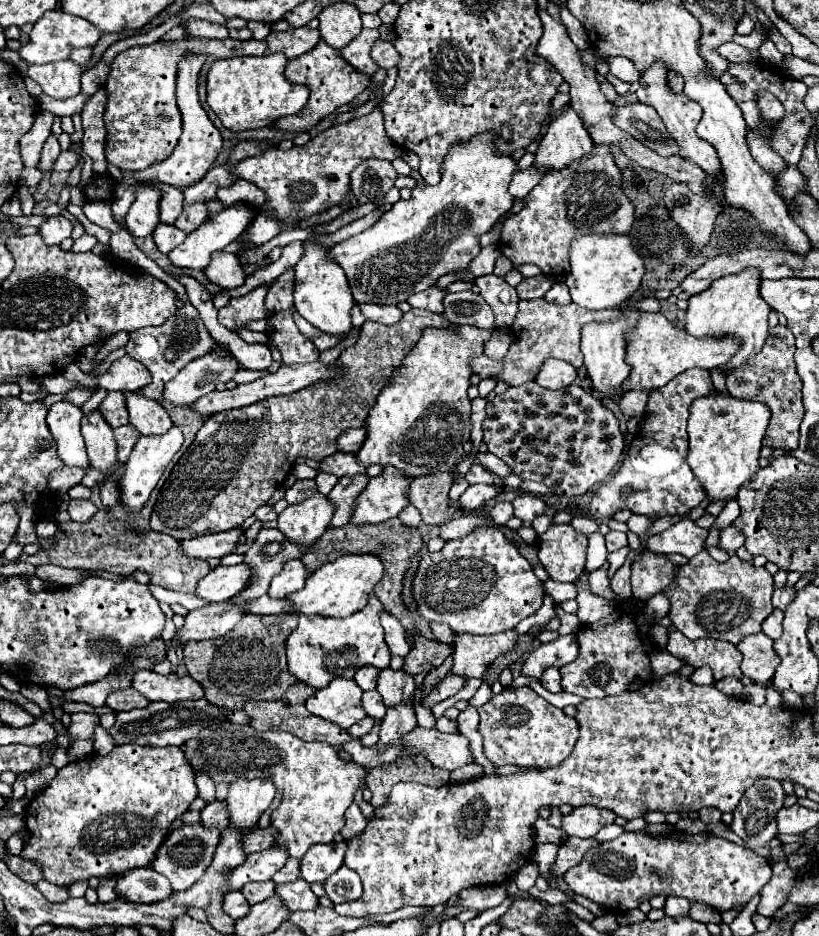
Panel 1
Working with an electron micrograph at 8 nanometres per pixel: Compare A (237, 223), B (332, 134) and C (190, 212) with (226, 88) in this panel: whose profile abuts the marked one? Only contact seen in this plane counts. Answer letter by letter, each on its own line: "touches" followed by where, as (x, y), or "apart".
A: apart
B: apart
C: apart

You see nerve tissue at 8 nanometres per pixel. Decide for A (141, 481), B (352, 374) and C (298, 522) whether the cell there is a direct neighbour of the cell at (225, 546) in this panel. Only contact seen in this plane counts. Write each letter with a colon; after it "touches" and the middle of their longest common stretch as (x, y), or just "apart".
A: apart
B: touches (210, 534)
C: apart

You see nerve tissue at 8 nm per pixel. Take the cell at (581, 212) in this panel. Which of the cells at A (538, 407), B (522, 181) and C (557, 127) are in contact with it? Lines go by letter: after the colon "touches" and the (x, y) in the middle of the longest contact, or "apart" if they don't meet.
A: apart
B: touches (534, 186)
C: touches (571, 162)

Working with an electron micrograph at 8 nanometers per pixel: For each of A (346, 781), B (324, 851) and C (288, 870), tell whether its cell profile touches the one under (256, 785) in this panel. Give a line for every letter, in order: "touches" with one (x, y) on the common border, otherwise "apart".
A: touches (254, 778)
B: apart
C: apart

